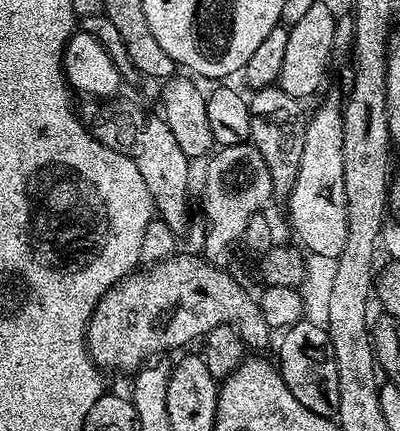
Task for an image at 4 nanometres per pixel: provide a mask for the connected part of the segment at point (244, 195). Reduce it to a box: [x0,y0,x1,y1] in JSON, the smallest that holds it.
[202,143,273,266]

